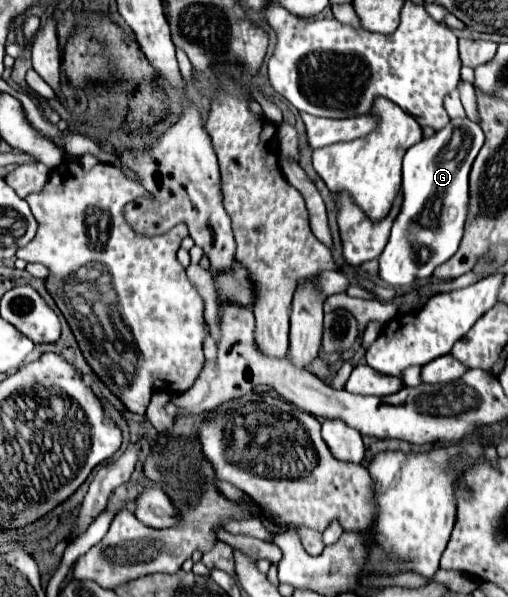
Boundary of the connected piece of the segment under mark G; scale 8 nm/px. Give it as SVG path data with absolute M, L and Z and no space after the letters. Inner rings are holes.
M451 119L433 137L413 145L403 159L401 211L391 237L379 257L379 277L393 287L411 287L429 279L441 263L457 253L469 207L469 169L483 145L483 131L475 121Z

